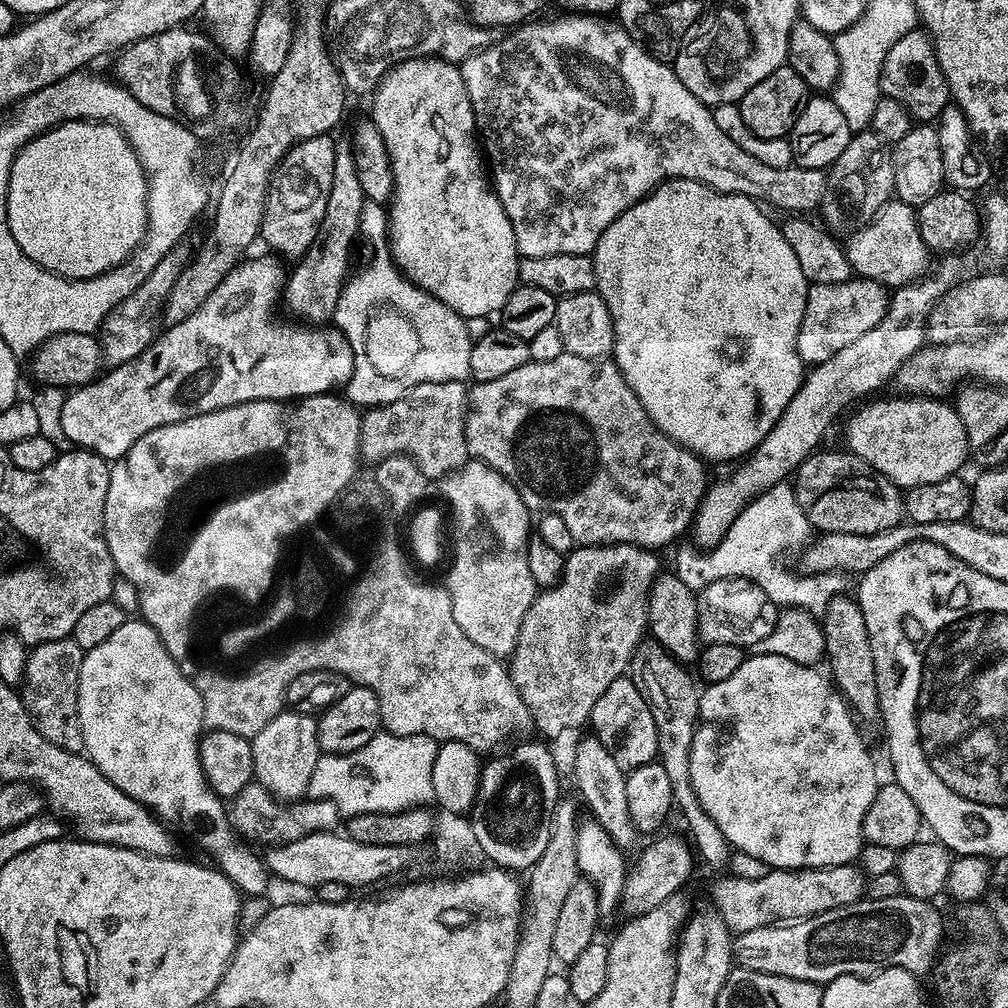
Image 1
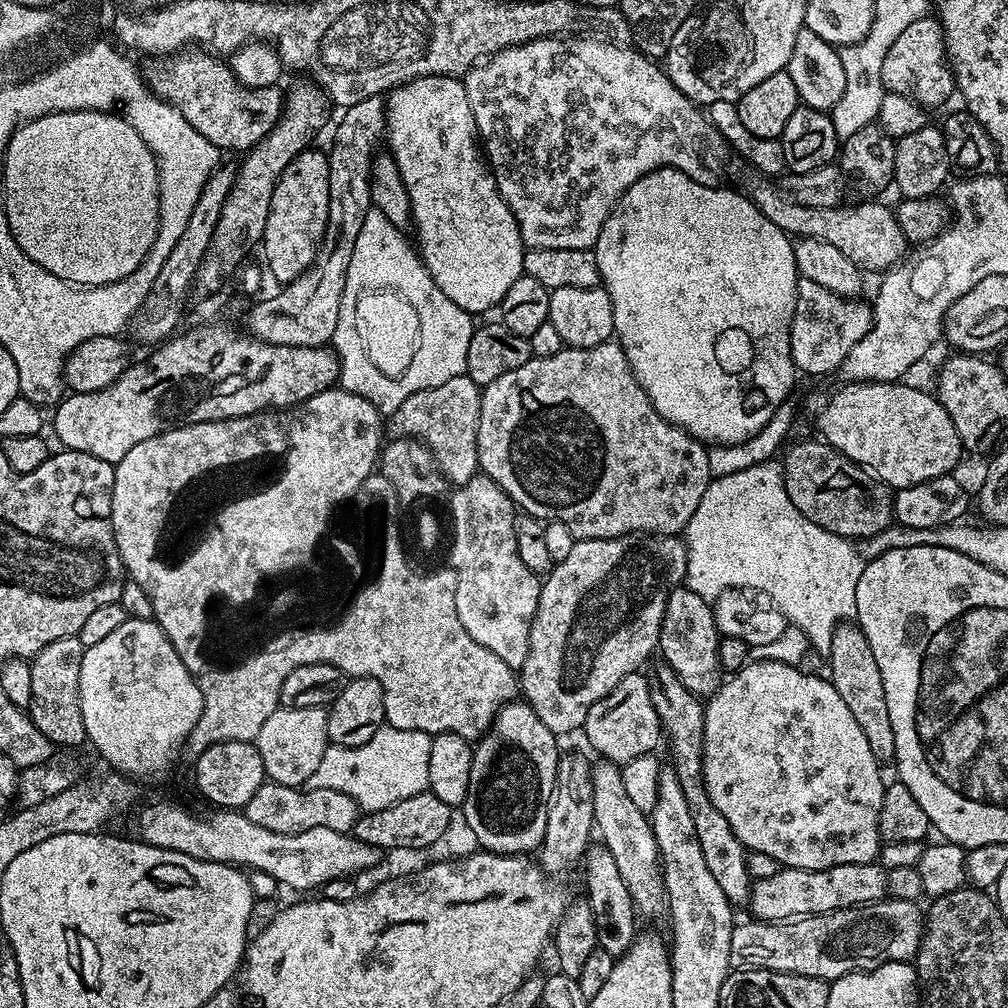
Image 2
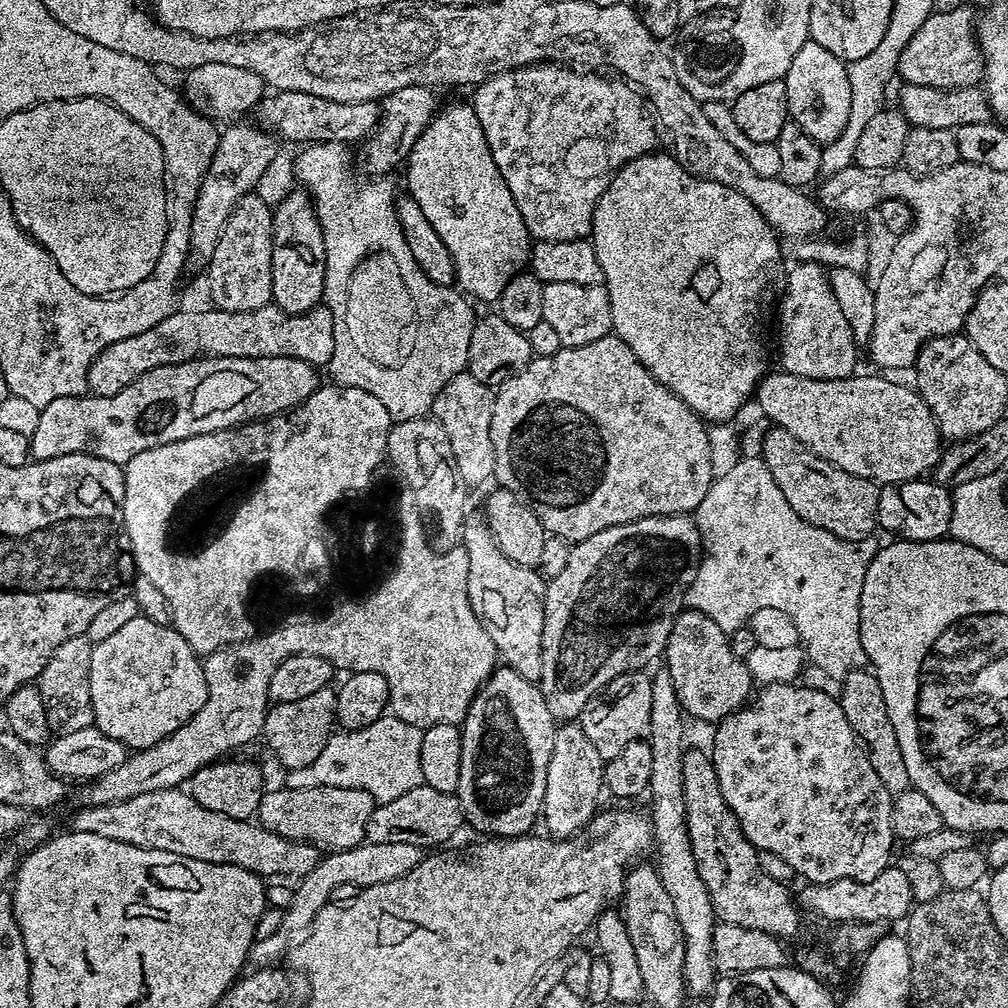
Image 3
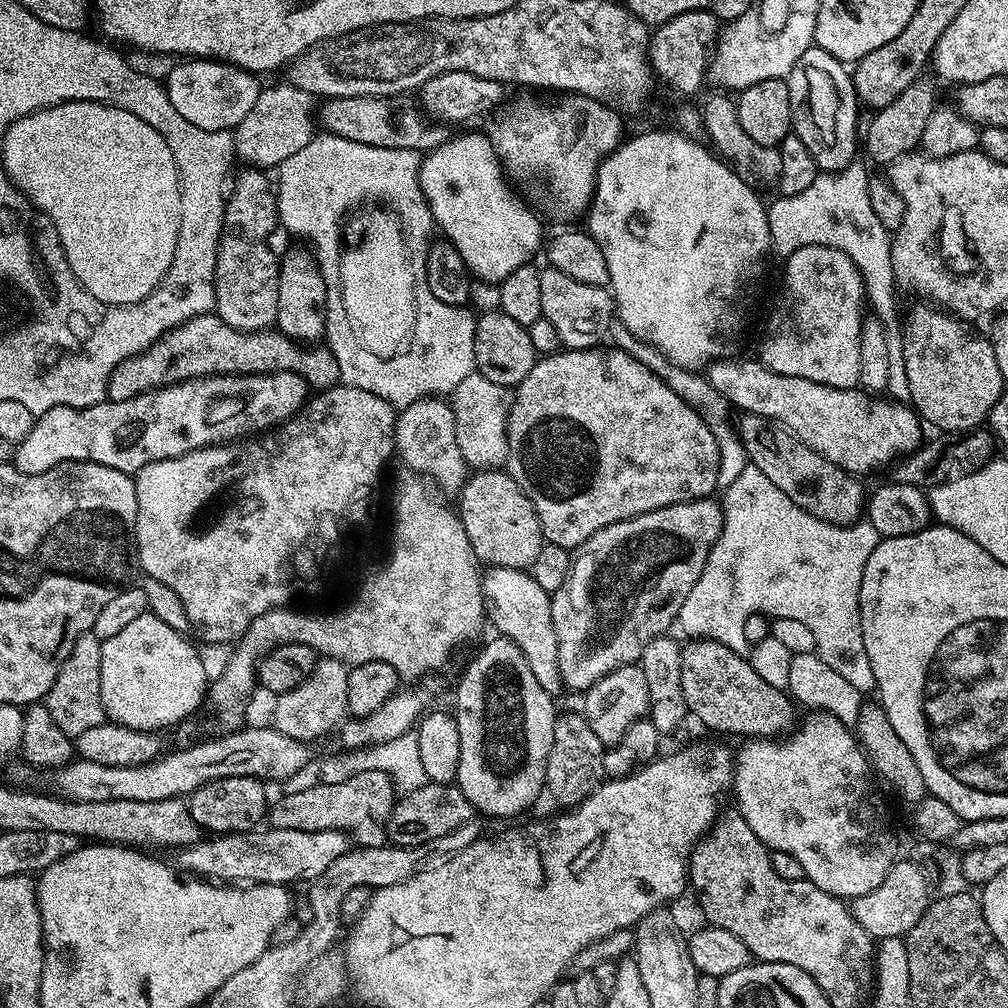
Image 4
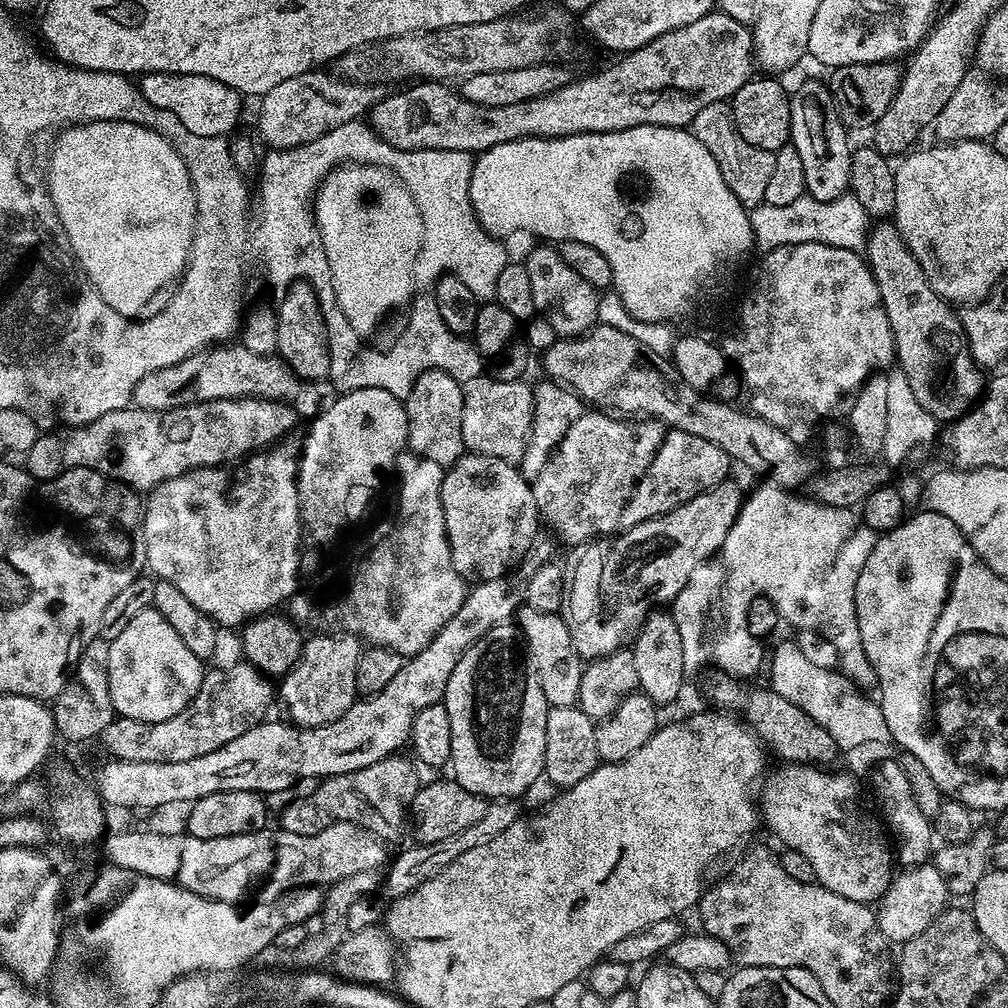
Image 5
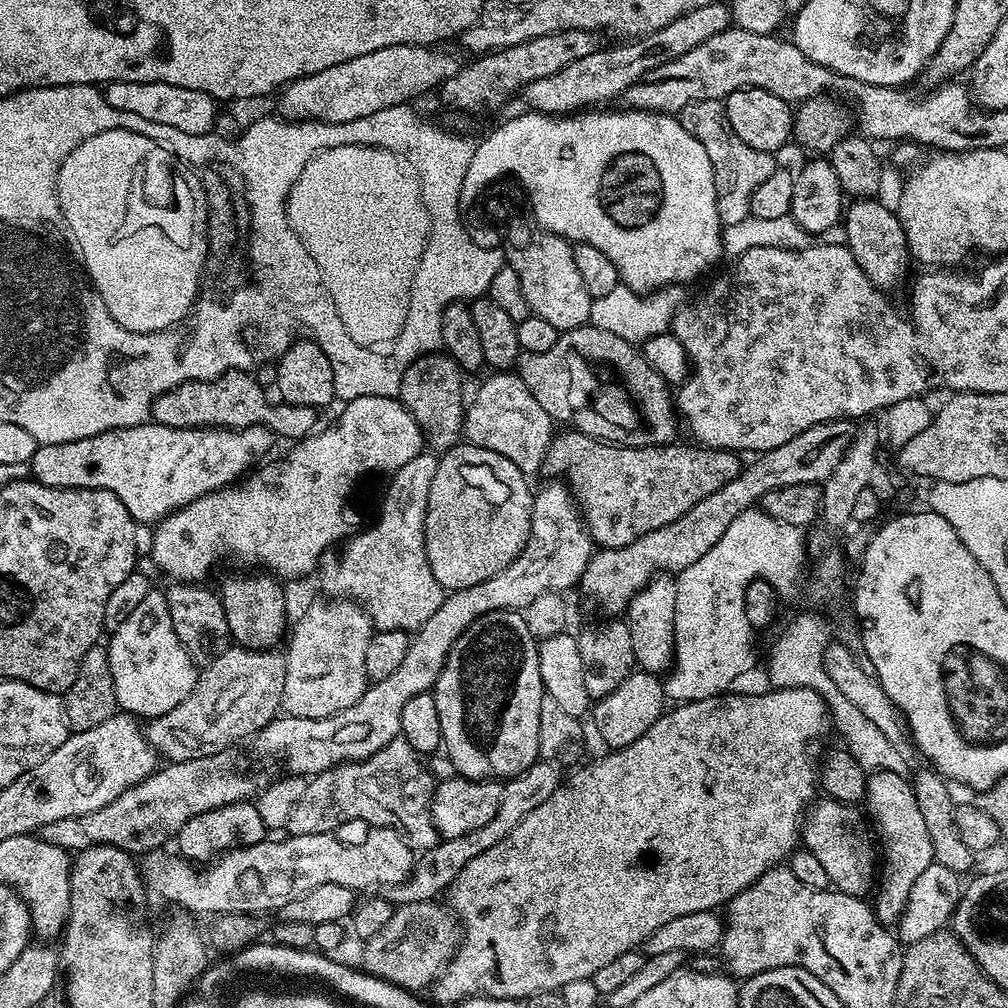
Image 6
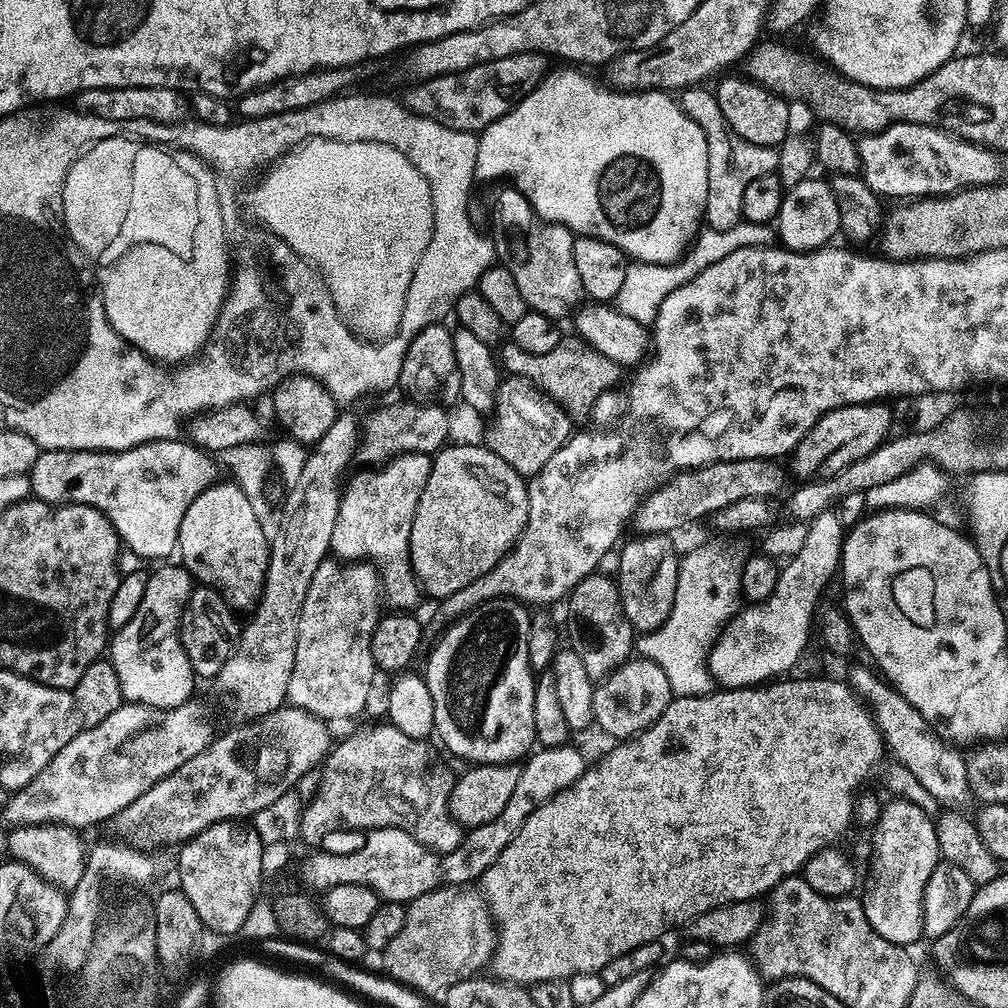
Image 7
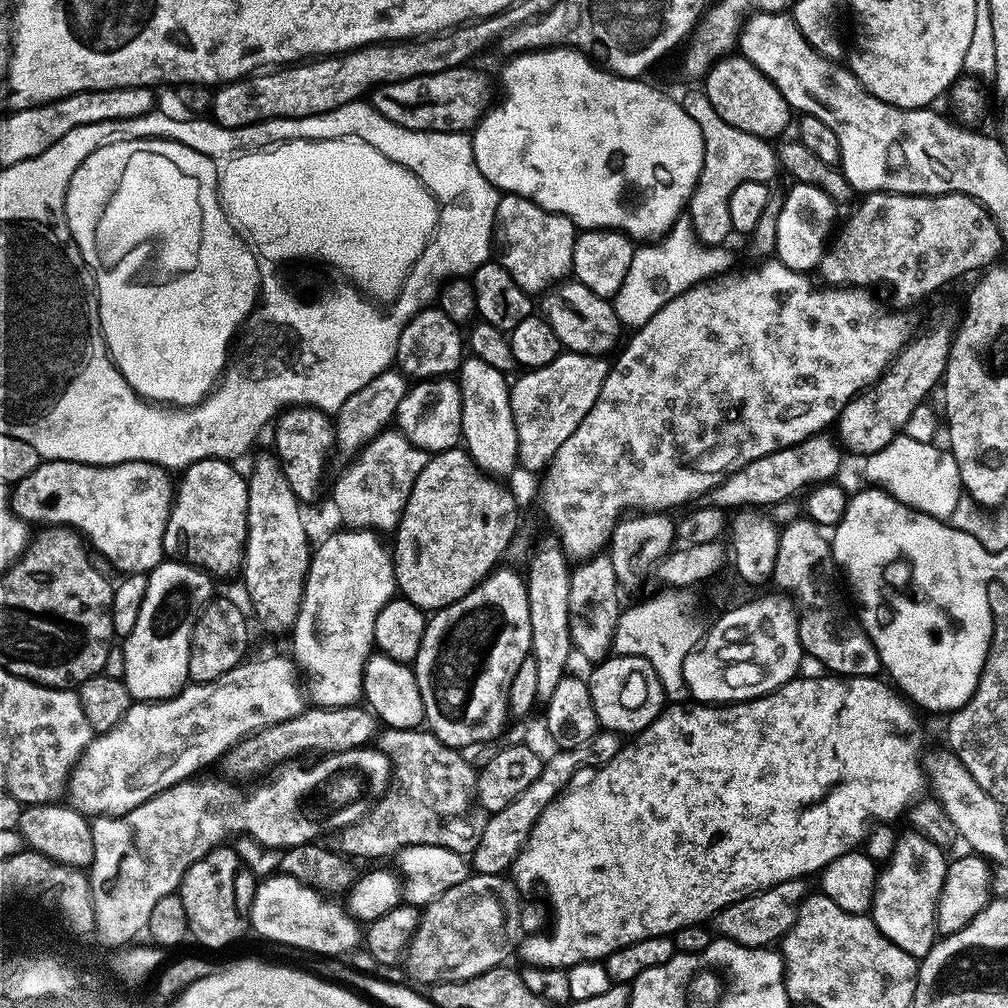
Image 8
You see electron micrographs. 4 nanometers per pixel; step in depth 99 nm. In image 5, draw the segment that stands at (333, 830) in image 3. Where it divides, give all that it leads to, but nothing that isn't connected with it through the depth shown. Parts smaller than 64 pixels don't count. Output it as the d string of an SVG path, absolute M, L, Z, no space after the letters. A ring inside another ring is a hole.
M388 756L382 762L374 762L374 766L319 781L314 791L305 796L297 795L296 800L290 801L281 810L279 827L285 828L290 834L313 836L318 834L318 830L326 830L326 826L345 820L372 832L389 845L398 843L404 836L404 828L406 832L406 821L416 791L422 787L414 774L412 760L405 756Z

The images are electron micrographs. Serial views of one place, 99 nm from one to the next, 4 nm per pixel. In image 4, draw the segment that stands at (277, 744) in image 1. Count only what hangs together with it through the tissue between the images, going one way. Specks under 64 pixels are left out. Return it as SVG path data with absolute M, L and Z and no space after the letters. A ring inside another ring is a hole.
M317 659L314 670L302 686L294 686L294 690L283 692L275 697L276 705L272 708L271 727L277 728L286 738L313 742L319 736L335 729L338 722L345 719L348 707L346 706L346 678L349 665L343 660Z

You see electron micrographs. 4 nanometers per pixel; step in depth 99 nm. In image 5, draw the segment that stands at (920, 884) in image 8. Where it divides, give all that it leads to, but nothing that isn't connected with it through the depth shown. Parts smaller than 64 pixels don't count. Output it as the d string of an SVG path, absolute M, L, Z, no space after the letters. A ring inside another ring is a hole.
M894 758L880 761L870 774L870 784L880 802L879 815L894 841L895 859L899 863L901 860L904 868L917 868L920 864L929 863L934 852L934 824L926 814L922 814L922 810L918 810L918 802L914 802L913 787L910 786L910 780L900 762Z

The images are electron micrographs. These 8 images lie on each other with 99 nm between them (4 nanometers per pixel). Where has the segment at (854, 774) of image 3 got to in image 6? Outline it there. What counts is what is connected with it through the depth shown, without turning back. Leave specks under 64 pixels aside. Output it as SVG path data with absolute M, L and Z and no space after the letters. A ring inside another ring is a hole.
M817 799L802 820L802 844L822 862L828 883L835 891L861 898L873 891L878 880L878 844L865 813L857 805Z

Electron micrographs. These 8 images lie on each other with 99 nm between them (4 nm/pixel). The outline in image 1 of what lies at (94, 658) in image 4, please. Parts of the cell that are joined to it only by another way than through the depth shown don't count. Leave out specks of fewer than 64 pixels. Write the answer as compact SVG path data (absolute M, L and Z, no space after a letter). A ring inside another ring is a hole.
M51 640L29 651L22 679L22 699L32 725L54 746L67 752L83 753L82 730L78 722L78 678L85 649L73 640Z

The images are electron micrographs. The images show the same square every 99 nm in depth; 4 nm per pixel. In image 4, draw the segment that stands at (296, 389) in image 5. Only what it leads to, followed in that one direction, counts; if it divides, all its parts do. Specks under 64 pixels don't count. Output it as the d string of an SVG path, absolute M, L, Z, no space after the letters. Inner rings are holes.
M215 314L195 316L159 336L146 351L120 363L108 383L108 399L126 402L126 398L203 376L260 376L263 372L293 372L312 390L335 388L340 375L332 349L316 347L320 346L301 346L279 330L240 332Z

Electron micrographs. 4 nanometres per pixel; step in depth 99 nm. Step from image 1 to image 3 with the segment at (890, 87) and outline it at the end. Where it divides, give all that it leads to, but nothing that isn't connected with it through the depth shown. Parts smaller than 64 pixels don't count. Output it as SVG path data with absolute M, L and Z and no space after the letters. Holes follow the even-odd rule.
M948 8L945 12L934 10L918 26L914 38L906 42L906 46L900 55L900 61L896 67L899 79L904 84L914 86L934 86L935 88L975 88L984 78L984 55L980 53L980 42L976 38L974 19L968 8Z

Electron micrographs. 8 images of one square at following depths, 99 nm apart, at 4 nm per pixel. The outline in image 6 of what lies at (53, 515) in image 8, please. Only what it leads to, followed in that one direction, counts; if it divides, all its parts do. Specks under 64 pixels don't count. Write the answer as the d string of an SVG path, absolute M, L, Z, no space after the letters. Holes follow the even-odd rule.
M155 422L139 424L133 428L115 428L102 434L94 434L90 438L78 438L74 442L62 442L61 444L42 444L37 447L34 458L30 465L31 475L40 484L54 486L55 488L97 488L98 490L110 490L130 510L130 514L136 519L137 525L155 526L180 508L185 508L190 502L202 498L211 492L217 492L220 488L227 488L239 481L249 470L255 469L265 459L264 455L272 448L272 443L277 443L278 437L275 432L262 426L250 426L249 428L175 428L174 426L162 426Z

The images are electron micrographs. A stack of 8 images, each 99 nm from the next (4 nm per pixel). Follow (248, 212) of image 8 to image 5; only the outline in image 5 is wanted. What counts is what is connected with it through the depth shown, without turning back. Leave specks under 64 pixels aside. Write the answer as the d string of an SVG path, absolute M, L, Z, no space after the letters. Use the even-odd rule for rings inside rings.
M341 164L340 167L333 168L322 181L320 187L316 189L314 197L314 219L321 227L321 232L324 235L324 243L327 245L328 257L332 263L333 275L336 277L336 291L339 293L336 297L336 305L342 310L342 314L350 322L352 329L356 331L357 337L369 338L368 336L378 335L395 318L396 312L402 311L401 313L403 313L409 307L414 295L412 271L414 270L414 262L418 258L420 247L422 246L422 238L424 237L422 218L418 214L418 206L414 206L414 198L408 193L404 183L386 168L379 168L373 164Z

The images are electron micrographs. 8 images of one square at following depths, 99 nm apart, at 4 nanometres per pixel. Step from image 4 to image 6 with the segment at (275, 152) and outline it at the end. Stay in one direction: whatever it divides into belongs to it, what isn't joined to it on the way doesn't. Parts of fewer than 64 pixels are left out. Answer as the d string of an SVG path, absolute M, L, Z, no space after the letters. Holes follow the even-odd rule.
M395 44L382 50L374 50L374 54L362 54L362 58L350 58L350 62L338 62L338 66L330 66L326 70L318 70L318 74L303 76L284 85L280 96L281 117L289 120L321 120L322 122L354 122L354 118L366 118L366 114L378 114L378 110L386 110L399 104L411 105L412 100L424 96L427 92L435 93L441 84L445 84L462 66L462 59L456 52L447 52L444 46L426 44Z

